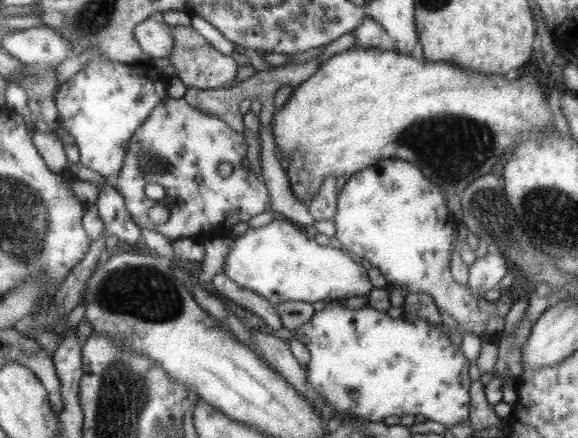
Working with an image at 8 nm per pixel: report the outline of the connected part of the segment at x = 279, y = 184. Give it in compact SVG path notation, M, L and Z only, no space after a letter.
M259 125L258 137L258 144L260 144L258 160L262 178L269 194L270 210L277 214L277 217L285 218L311 231L314 218L307 208L307 203L300 201L293 195L286 170L275 158L274 140L271 132L265 126Z

